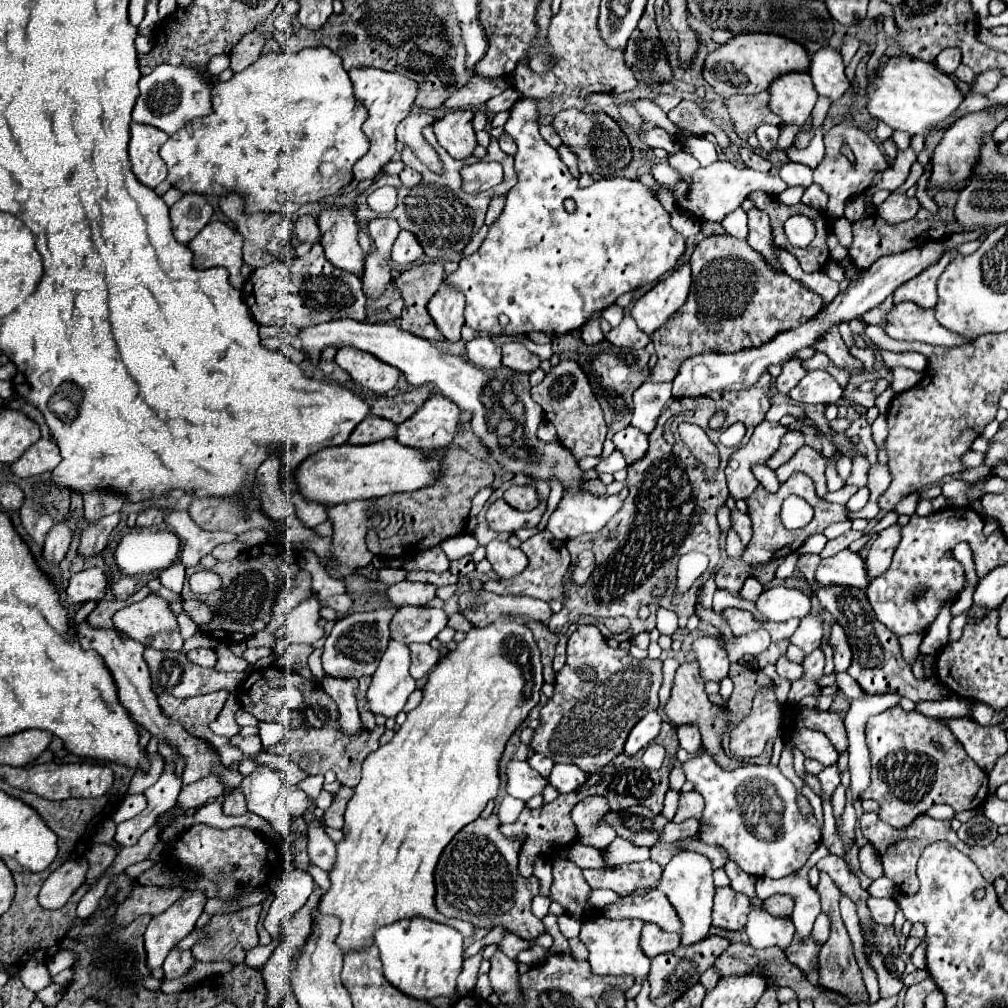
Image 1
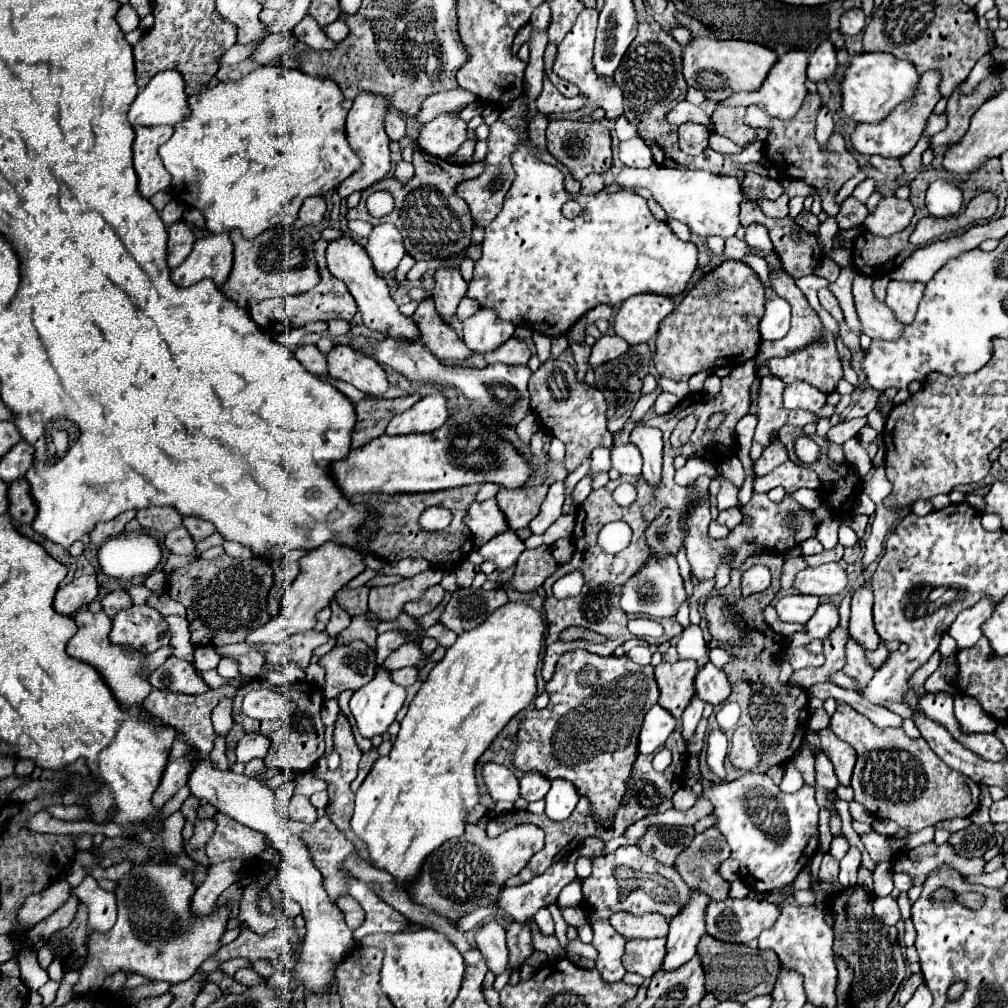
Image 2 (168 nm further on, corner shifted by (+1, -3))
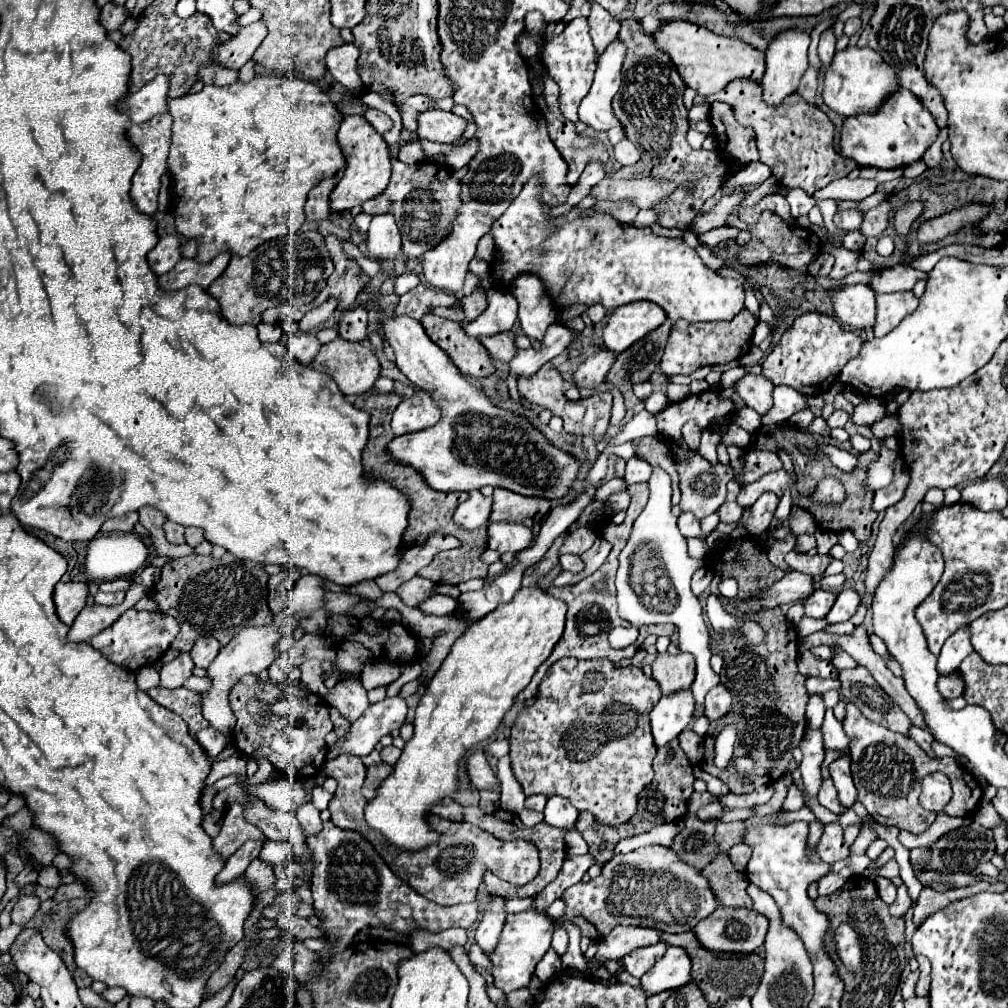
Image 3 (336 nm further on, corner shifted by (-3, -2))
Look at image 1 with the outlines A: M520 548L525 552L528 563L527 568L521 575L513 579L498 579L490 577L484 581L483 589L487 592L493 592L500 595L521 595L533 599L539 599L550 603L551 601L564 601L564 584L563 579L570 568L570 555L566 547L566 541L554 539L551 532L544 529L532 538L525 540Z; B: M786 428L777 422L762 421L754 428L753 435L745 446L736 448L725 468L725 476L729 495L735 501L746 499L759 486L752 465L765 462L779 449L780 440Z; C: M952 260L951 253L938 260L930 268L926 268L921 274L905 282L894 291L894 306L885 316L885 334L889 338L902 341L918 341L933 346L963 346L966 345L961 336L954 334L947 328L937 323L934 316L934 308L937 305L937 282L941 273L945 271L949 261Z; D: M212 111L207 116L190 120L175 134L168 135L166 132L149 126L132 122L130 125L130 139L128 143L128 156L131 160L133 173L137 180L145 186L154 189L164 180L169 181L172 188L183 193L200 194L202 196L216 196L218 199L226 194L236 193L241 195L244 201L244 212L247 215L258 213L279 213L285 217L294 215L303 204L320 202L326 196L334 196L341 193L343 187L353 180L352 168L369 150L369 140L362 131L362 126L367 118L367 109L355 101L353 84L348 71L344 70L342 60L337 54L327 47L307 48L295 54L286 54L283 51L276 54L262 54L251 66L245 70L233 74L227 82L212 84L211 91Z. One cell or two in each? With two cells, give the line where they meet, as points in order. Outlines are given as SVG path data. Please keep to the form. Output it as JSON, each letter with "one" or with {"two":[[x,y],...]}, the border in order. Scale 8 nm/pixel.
{"A":"one","B":"one","C":{"two":[[894,303],[908,300],[919,307],[933,309]]},"D":{"two":[[169,135],[159,149],[160,157],[167,168],[166,179]]}}

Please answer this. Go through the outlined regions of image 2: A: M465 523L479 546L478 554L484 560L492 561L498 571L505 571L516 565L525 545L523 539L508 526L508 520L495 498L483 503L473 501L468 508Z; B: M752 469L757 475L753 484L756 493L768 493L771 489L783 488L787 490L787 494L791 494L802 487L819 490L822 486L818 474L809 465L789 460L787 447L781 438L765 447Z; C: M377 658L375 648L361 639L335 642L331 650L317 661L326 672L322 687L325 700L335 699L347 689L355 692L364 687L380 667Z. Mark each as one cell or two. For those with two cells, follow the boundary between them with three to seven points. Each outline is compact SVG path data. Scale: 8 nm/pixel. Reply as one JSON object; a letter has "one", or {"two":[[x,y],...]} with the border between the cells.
{"A":{"two":[[509,530],[495,534],[479,546]]},"B":{"two":[[789,460],[785,460],[767,473],[757,477]]},"C":"one"}

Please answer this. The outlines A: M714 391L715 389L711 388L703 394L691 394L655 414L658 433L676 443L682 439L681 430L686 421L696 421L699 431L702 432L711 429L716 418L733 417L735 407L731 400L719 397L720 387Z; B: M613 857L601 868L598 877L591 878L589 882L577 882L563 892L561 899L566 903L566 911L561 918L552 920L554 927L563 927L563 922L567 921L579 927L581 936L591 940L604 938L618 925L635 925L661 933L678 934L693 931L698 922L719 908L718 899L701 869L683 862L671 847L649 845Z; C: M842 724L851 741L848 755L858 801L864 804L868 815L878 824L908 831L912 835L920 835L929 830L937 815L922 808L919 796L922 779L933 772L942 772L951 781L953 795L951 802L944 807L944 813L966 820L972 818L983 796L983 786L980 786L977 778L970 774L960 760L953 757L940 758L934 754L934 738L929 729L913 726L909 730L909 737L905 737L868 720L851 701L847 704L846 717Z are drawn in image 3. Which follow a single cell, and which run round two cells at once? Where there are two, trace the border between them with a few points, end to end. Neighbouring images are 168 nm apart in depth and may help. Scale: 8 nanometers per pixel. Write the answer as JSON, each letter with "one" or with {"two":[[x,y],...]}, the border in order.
{"A":"one","B":"one","C":{"two":[[908,737],[930,757],[939,757]]}}

